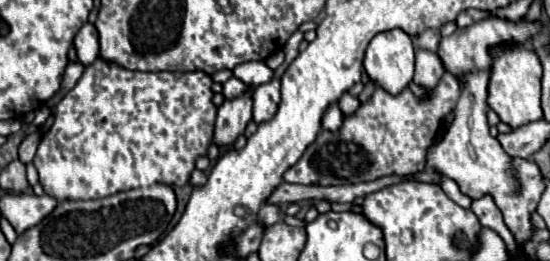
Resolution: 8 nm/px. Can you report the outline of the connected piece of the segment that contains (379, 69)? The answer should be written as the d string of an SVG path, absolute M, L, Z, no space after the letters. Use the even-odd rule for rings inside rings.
M401 29L379 33L371 39L363 67L373 83L397 95L413 81L413 43Z

